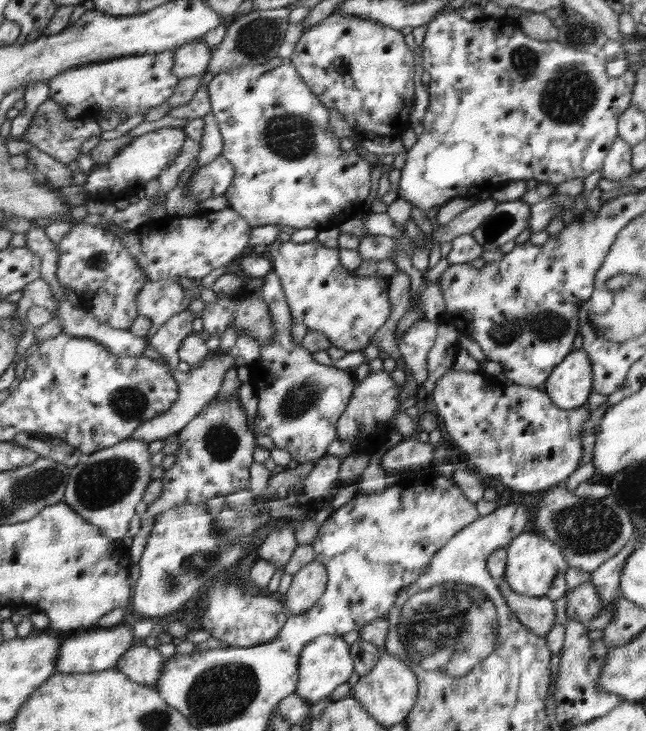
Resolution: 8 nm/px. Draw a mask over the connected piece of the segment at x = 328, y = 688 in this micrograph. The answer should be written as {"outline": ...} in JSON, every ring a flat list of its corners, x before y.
{"outline":[[322,634,304,646,302,657,299,659,299,684,296,686,296,695,306,699,312,706,332,694,354,671,355,662,352,662,350,644,344,641,342,636]]}

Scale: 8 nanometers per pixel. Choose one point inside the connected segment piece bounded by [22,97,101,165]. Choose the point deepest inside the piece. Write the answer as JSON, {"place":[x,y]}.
{"place":[52,131]}

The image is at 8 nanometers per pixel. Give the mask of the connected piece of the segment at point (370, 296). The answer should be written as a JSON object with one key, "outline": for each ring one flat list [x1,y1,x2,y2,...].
{"outline":[[317,239,307,243,274,241,268,246,273,272,279,275,283,283,283,291,291,310,292,323,308,327,311,332,322,334,331,344,333,352,360,351,366,348,378,328,383,328,386,318,390,316,390,301,388,296,389,281,384,277,361,277,344,269,339,264,339,249,328,248]]}

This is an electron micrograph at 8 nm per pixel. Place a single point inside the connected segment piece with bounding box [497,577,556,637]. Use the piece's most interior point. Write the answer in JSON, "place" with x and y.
{"place":[538,614]}

